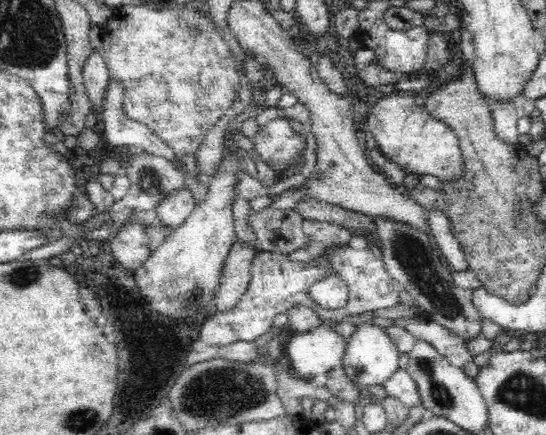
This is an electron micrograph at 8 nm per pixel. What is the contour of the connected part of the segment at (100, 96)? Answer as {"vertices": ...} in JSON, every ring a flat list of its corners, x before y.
{"vertices":[[92,50,89,58,85,60,82,70,83,86,85,86,91,109,98,114,104,113,107,102,108,82,111,78,105,60,98,50]]}

